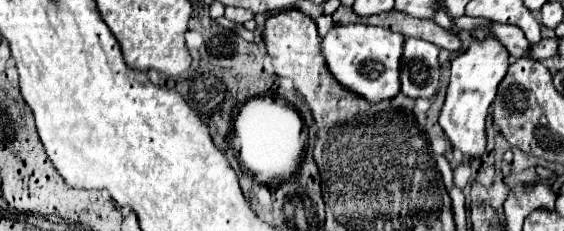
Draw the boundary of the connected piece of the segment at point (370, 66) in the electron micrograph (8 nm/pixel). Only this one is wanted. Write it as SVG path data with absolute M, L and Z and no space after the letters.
M334 25L320 43L326 67L332 77L350 93L378 103L394 99L400 93L400 59L404 51L404 35L374 25Z

